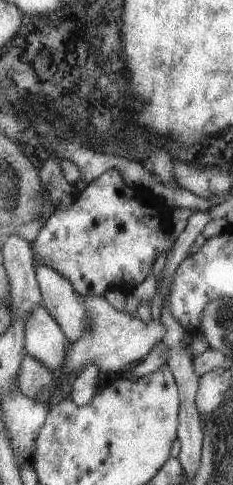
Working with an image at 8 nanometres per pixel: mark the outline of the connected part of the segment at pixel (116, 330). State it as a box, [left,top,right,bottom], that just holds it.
[65,295,166,376]

